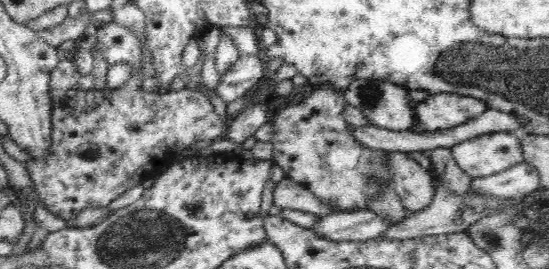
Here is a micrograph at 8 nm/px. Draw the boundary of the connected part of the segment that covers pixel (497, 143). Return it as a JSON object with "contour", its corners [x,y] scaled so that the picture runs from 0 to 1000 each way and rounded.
{"contour":[[[891,491],[834,528],[820,569],[860,665],[909,647],[954,602],[945,491]]]}

